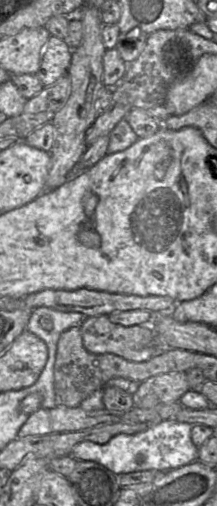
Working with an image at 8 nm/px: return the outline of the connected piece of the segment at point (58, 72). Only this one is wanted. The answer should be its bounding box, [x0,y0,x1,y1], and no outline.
[36,35,73,87]

